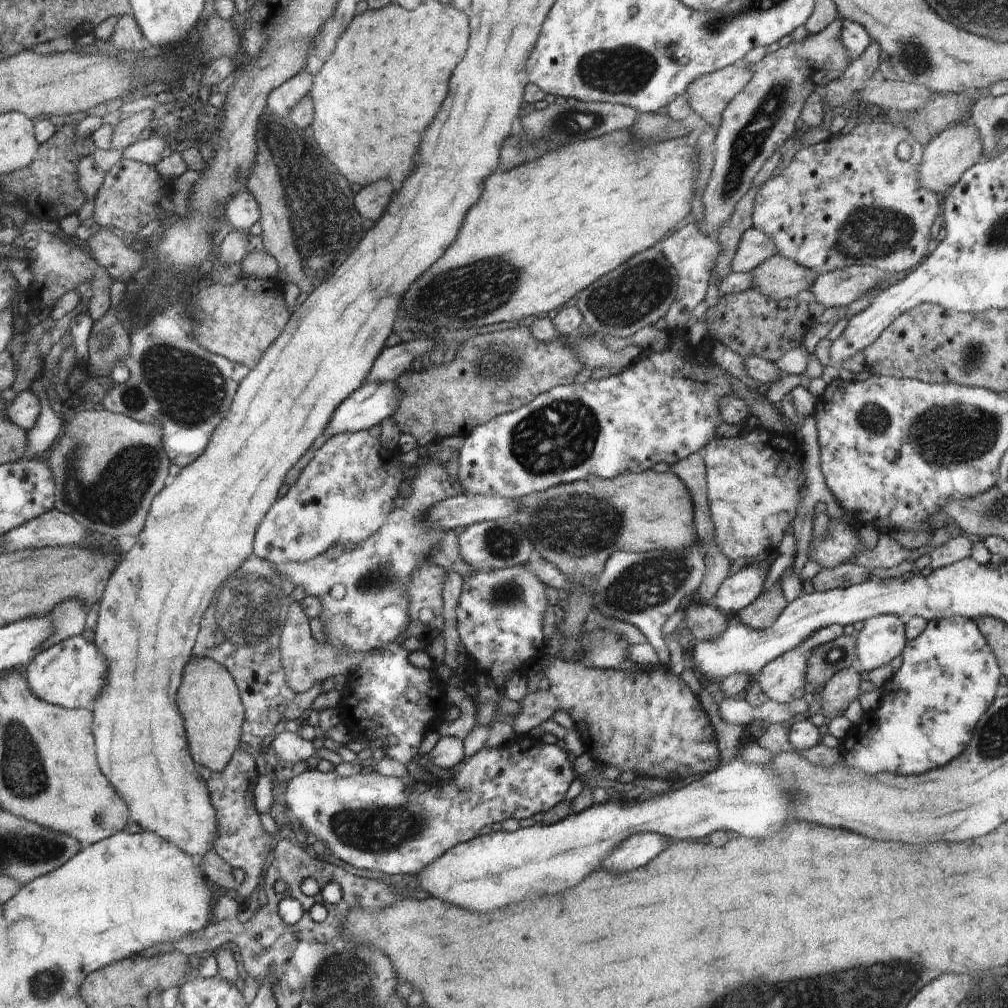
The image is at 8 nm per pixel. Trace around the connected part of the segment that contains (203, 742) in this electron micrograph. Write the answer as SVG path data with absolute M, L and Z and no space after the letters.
M191 657L183 671L180 686L180 710L187 730L187 741L191 758L198 766L213 772L222 772L231 761L240 742L240 728L244 724L242 694L238 694L238 684L225 666L209 657Z

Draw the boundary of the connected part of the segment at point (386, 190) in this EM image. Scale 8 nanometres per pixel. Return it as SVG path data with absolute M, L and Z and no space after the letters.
M388 180L374 182L356 194L356 210L360 210L360 215L364 216L364 219L368 218L368 220L376 222L384 214L388 202L394 198L392 192L394 192L394 188Z

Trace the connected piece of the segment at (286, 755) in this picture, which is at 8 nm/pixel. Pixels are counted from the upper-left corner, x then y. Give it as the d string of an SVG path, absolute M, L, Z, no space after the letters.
M284 731L276 736L272 742L275 749L275 760L283 760L296 764L298 761L308 761L314 754L316 748L312 742L304 740L296 732Z

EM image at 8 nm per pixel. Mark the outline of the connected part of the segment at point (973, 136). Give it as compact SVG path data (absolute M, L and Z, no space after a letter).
M970 118L964 124L956 124L936 135L926 144L924 162L920 162L920 186L932 190L934 194L947 193L952 190L965 173L975 166L983 157L983 142L978 138L978 130Z

